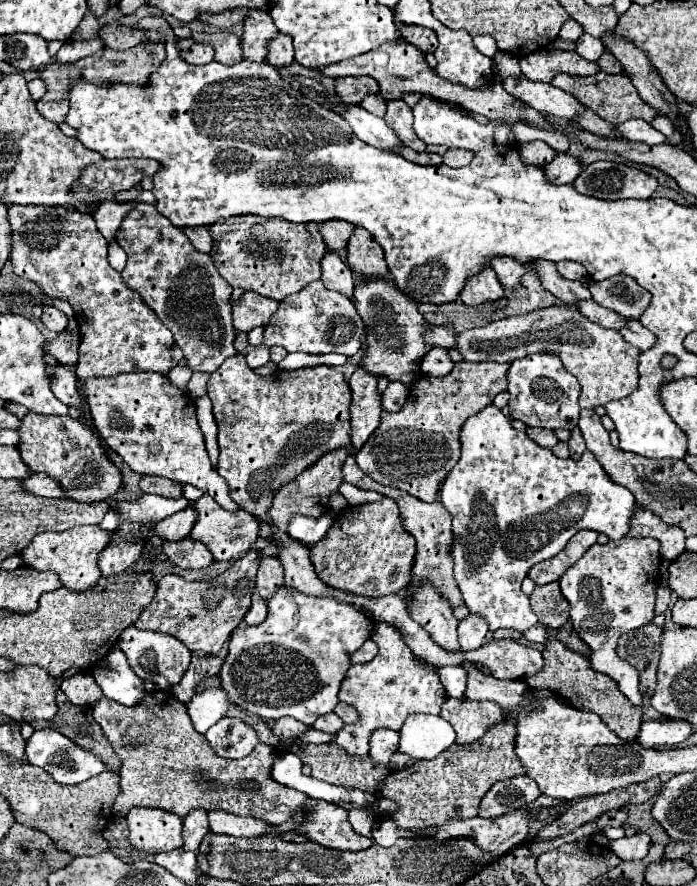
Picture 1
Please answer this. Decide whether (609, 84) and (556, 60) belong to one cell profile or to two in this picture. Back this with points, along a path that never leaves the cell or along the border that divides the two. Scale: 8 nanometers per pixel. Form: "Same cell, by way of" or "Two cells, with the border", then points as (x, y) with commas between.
Two cells, with the border (550, 84), (556, 73), (562, 72), (578, 77), (589, 77), (596, 75), (601, 70)

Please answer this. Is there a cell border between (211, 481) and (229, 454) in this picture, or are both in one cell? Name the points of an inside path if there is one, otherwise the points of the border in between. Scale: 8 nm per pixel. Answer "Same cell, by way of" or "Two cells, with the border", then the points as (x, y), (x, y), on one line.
Two cells, with the border (215, 469), (218, 472), (218, 475), (225, 479), (225, 482), (228, 484), (229, 487), (230, 497), (239, 505), (239, 508)

